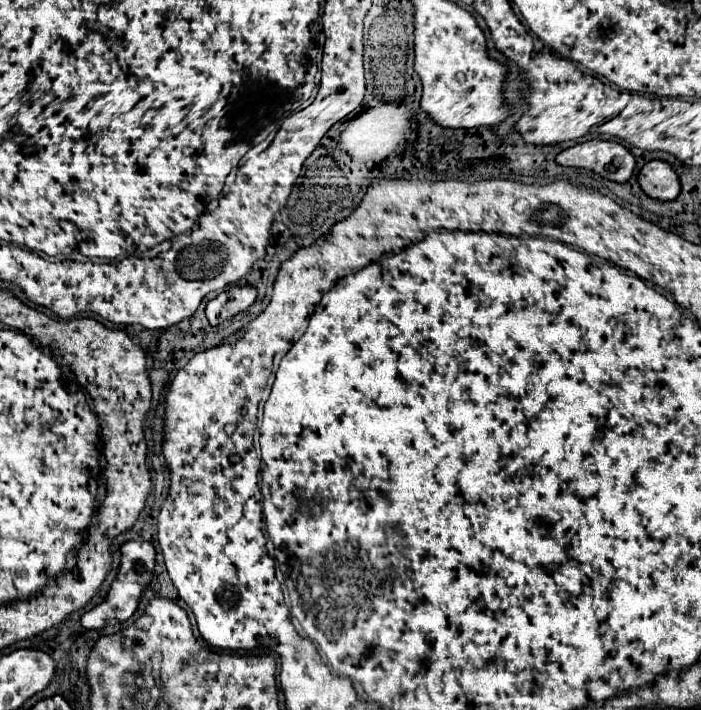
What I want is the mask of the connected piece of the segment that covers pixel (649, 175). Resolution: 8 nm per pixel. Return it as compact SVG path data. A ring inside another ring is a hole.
M649 161L637 173L639 187L657 201L675 201L681 193L681 183L673 167L665 161Z

